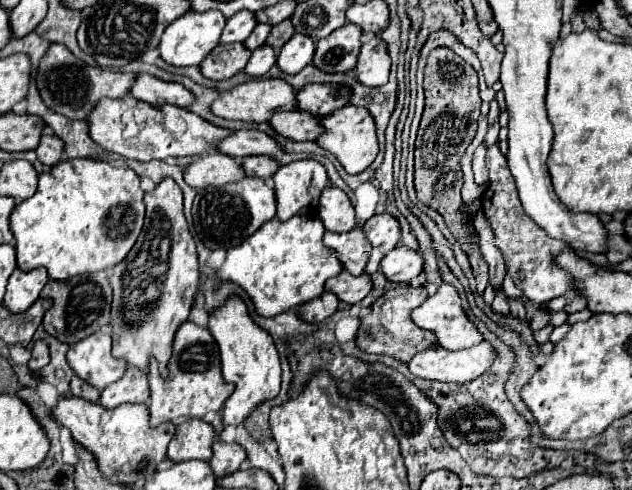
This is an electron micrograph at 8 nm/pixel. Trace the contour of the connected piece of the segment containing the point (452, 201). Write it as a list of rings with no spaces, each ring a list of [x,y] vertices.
[[[436,47],[430,53],[428,63],[426,63],[424,93],[426,93],[426,107],[424,107],[424,115],[420,121],[416,153],[414,153],[416,155],[416,175],[414,175],[416,195],[424,205],[436,209],[444,217],[456,241],[466,247],[464,251],[472,263],[472,269],[478,281],[478,293],[484,293],[488,285],[488,263],[482,257],[480,249],[476,245],[470,245],[470,241],[466,241],[466,229],[462,229],[462,223],[458,223],[458,205],[462,205],[460,159],[476,135],[476,121],[480,115],[478,73],[474,71],[472,65],[468,65],[452,49]]]

